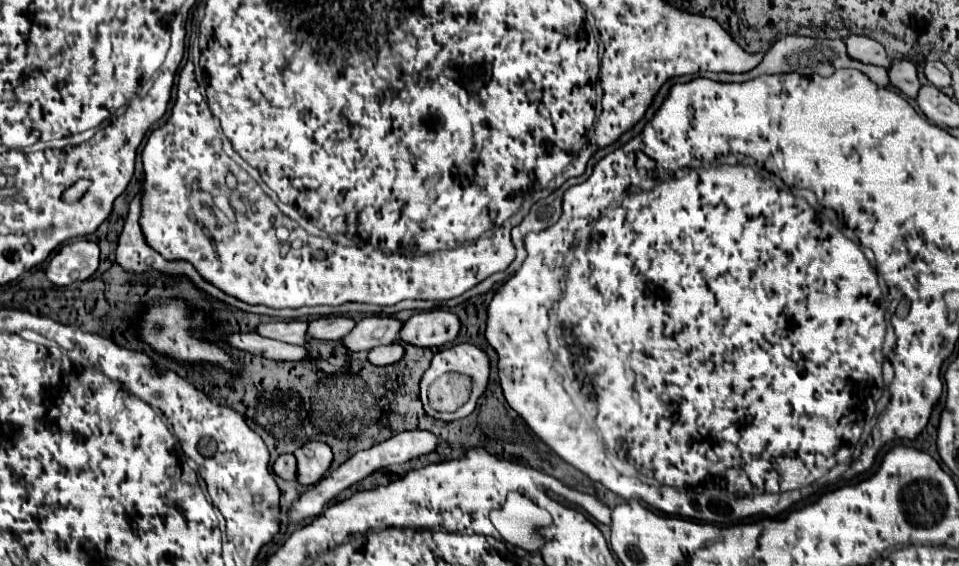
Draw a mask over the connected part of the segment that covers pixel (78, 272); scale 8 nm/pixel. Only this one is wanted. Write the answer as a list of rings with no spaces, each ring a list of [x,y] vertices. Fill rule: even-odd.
[[[76,240],[62,246],[46,266],[46,276],[56,286],[70,286],[76,280],[90,278],[100,260],[100,248],[92,240]]]

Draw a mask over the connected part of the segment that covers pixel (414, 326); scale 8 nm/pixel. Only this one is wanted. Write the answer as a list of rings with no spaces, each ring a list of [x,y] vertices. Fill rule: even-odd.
[[[434,308],[416,312],[410,320],[406,320],[400,338],[416,346],[444,346],[456,340],[460,328],[462,324],[456,314]]]

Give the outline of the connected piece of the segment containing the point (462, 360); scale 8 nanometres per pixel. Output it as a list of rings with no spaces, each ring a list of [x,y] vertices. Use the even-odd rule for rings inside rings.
[[[456,344],[452,348],[440,350],[432,358],[432,364],[426,370],[426,374],[422,376],[420,396],[424,396],[422,388],[426,388],[426,382],[430,384],[430,378],[438,380],[440,376],[450,374],[450,372],[456,372],[460,376],[467,376],[465,374],[468,374],[474,380],[474,384],[472,384],[472,396],[470,396],[468,404],[464,404],[464,408],[456,410],[456,414],[452,414],[452,416],[440,416],[440,420],[456,420],[456,418],[464,418],[464,416],[468,416],[468,414],[474,412],[474,408],[478,404],[478,398],[484,394],[484,390],[488,386],[490,356],[488,356],[488,352],[476,348],[474,344]],[[456,370],[464,372],[464,374],[458,373]]]

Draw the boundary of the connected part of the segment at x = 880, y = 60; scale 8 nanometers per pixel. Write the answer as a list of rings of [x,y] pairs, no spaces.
[[[848,36],[848,38],[844,38],[844,42],[848,46],[848,54],[860,62],[876,64],[876,66],[884,66],[884,68],[888,68],[888,64],[892,64],[892,58],[888,56],[886,48],[868,36]]]

